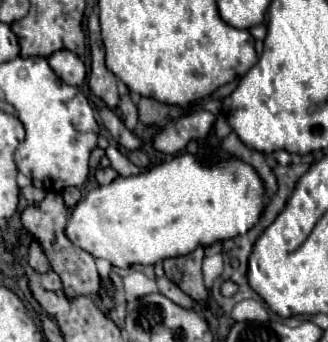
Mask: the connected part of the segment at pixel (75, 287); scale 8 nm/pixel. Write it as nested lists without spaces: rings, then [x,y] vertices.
[[[48,193],[44,197],[44,201],[40,201],[38,205],[30,205],[22,211],[22,225],[28,233],[34,235],[34,239],[42,245],[54,273],[58,273],[58,277],[62,279],[62,291],[68,299],[78,299],[82,295],[92,295],[98,291],[100,285],[100,275],[96,271],[94,265],[94,257],[88,255],[84,249],[74,247],[72,241],[66,237],[64,227],[66,227],[66,219],[68,219],[68,209],[64,205],[64,199],[60,193]]]

